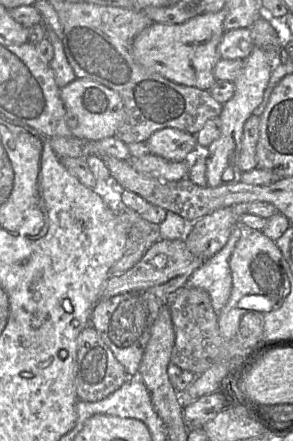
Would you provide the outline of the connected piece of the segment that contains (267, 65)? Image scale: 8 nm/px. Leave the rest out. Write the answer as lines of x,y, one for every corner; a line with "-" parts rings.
255,47
251,54
244,60
242,72
234,80
234,95
229,101
223,104
222,112
219,115
222,124
221,135
207,148
207,187
216,188
240,182
243,172
239,167
239,158
242,149
244,125
263,101
263,95
275,64
276,56
269,56
268,53
265,53
265,51
258,47

